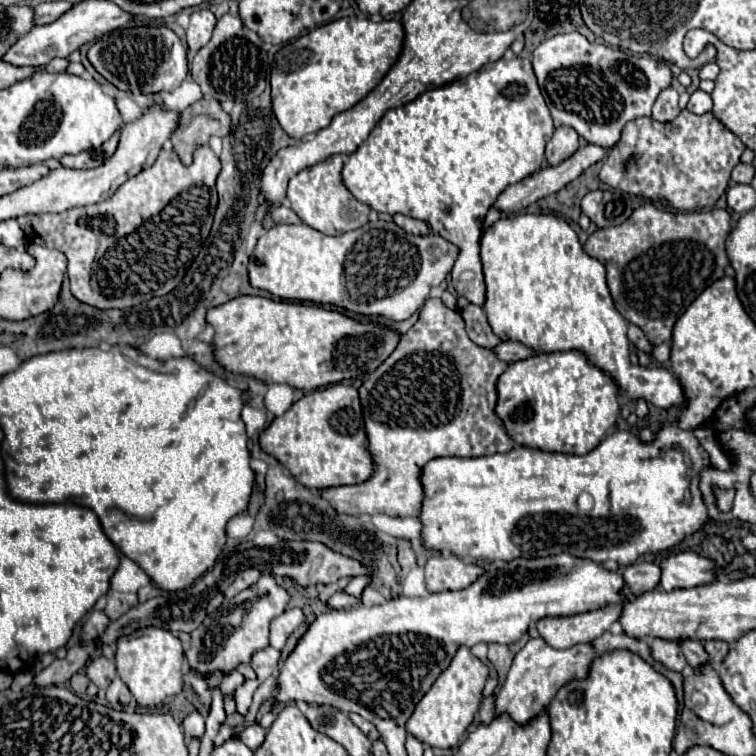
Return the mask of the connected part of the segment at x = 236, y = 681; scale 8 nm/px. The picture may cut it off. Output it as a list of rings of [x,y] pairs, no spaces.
[[[232,671],[228,675],[224,675],[222,683],[220,683],[220,691],[224,697],[234,697],[234,691],[244,683],[244,675],[238,671]]]

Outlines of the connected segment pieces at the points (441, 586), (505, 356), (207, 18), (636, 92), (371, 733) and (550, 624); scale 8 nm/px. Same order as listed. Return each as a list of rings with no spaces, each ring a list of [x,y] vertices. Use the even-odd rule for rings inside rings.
[[[436,555],[426,563],[426,581],[432,593],[446,589],[464,589],[472,585],[484,569],[476,563],[464,563],[456,555]]]
[[[502,341],[492,351],[500,361],[506,361],[506,363],[514,363],[532,355],[528,347],[524,347],[522,343],[514,343],[514,341]]]
[[[198,9],[190,15],[190,27],[188,27],[188,47],[192,51],[202,49],[214,31],[216,25],[216,17],[210,9]]]
[[[578,31],[554,35],[554,37],[542,41],[532,53],[532,67],[538,77],[540,91],[542,91],[544,99],[548,103],[548,109],[552,113],[554,125],[556,127],[560,127],[560,125],[572,127],[588,143],[596,143],[606,149],[610,149],[620,139],[622,127],[628,121],[650,115],[656,97],[672,81],[672,71],[662,59],[628,55],[628,53],[624,53],[620,49],[612,49],[608,45],[590,43]]]
[[[350,713],[348,717],[350,717],[350,721],[352,721],[352,723],[354,723],[354,725],[356,725],[356,727],[358,727],[358,729],[360,729],[360,731],[370,739],[370,741],[374,741],[374,739],[378,739],[378,737],[380,737],[380,735],[378,735],[378,731],[376,731],[376,727],[374,727],[370,721],[362,719],[362,717],[360,717],[360,715],[356,715],[356,713]]]
[[[618,603],[570,617],[548,617],[538,621],[538,631],[548,645],[556,649],[568,649],[572,645],[590,643],[600,637],[614,621],[618,621],[620,613],[622,605]]]

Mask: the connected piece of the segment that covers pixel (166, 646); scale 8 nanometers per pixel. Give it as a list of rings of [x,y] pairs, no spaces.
[[[144,627],[140,637],[120,637],[116,641],[116,671],[142,707],[156,707],[166,697],[182,691],[184,649],[178,637],[160,627]]]

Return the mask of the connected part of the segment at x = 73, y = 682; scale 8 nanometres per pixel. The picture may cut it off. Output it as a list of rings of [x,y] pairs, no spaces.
[[[78,671],[78,673],[72,675],[72,679],[70,679],[70,687],[72,687],[72,691],[74,691],[76,695],[84,695],[88,683],[90,683],[90,681],[88,681],[88,677],[84,675],[84,671]]]

